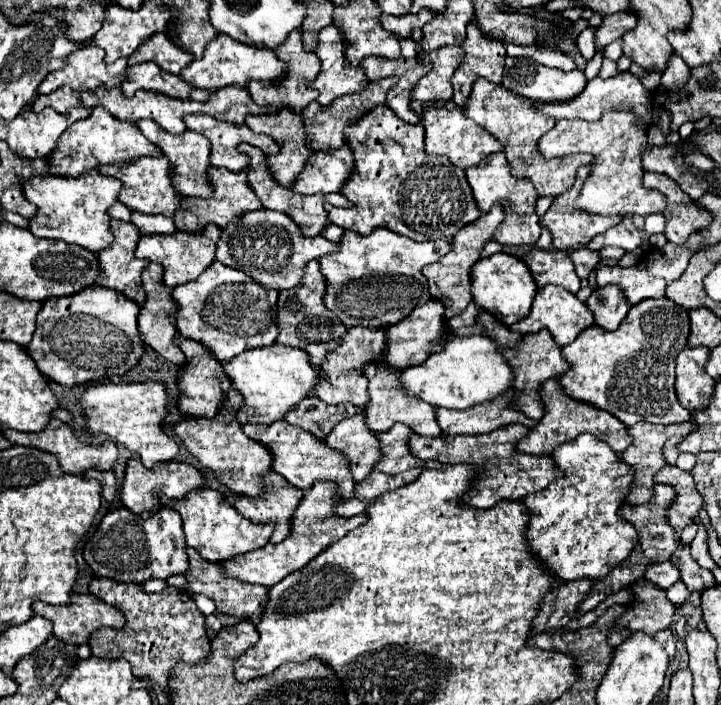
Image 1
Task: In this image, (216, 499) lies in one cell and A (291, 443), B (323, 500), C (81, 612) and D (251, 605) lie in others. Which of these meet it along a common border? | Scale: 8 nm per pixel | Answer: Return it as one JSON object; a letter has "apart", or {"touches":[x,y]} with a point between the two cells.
{"A":"apart","B":{"touches":[245,553]},"C":"apart","D":{"touches":[202,557]}}

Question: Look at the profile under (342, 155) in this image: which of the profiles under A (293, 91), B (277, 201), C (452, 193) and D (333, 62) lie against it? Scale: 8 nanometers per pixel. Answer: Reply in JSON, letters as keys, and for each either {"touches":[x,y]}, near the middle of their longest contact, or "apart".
{"A":"apart","B":{"touches":[313,194]},"C":{"touches":[353,166]},"D":"apart"}

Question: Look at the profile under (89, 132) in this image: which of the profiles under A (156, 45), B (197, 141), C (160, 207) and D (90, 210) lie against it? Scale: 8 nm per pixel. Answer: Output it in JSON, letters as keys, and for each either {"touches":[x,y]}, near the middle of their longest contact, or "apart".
{"A":"apart","B":{"touches":[147,138]},"C":{"touches":[130,161]},"D":{"touches":[72,176]}}

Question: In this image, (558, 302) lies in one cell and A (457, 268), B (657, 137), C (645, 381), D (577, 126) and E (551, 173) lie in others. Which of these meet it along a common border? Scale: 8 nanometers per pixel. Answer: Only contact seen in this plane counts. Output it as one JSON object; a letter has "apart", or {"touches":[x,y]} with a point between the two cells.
{"A":"apart","B":"apart","C":{"touches":[577,336]},"D":"apart","E":"apart"}

